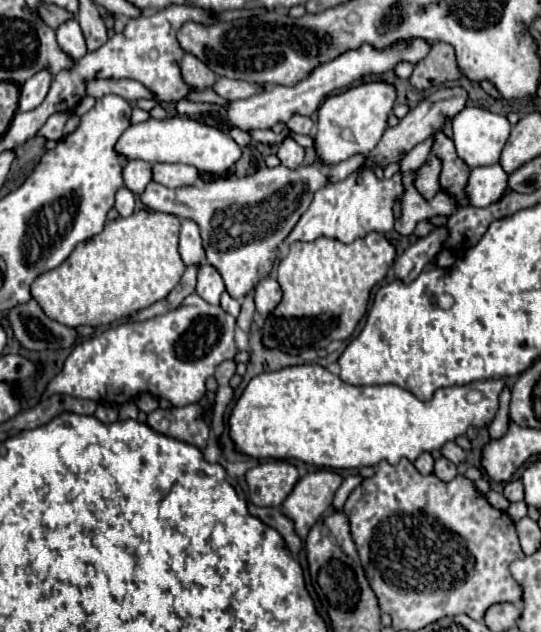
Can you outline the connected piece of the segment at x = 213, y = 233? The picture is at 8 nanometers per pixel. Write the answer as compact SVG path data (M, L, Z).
M319 163L309 167L301 165L297 169L279 165L273 169L263 167L245 177L227 175L211 181L199 178L193 185L175 189L149 183L141 201L153 211L193 219L201 227L207 263L219 271L227 293L233 299L243 299L261 279L271 275L287 235L311 205L313 193L327 183L327 175L323 177Z

